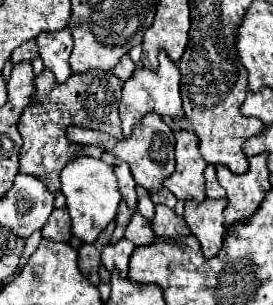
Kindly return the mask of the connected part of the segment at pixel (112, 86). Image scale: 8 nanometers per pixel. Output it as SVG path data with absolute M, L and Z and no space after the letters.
M47 69L35 77L35 95L29 107L19 117L19 133L23 137L23 147L19 155L19 171L33 175L45 183L45 187L57 195L59 193L59 173L61 169L79 155L101 157L101 147L83 147L73 145L65 137L69 125L87 127L95 131L105 131L115 139L123 139L121 121L119 121L119 99L121 99L121 81L111 71L89 71L87 75L71 75L65 83L57 85L53 73Z

